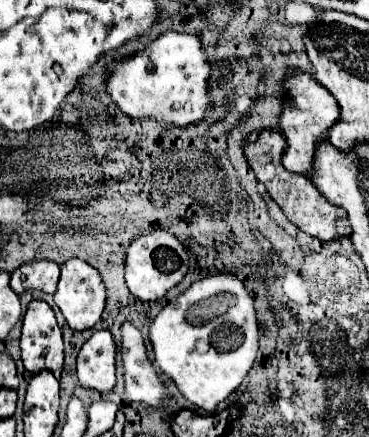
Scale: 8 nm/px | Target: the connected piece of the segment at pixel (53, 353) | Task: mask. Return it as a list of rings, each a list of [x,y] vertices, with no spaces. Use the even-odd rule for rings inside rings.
[[[33,300],[23,318],[21,360],[27,372],[51,370],[57,378],[63,370],[63,338],[55,314],[43,300]]]

